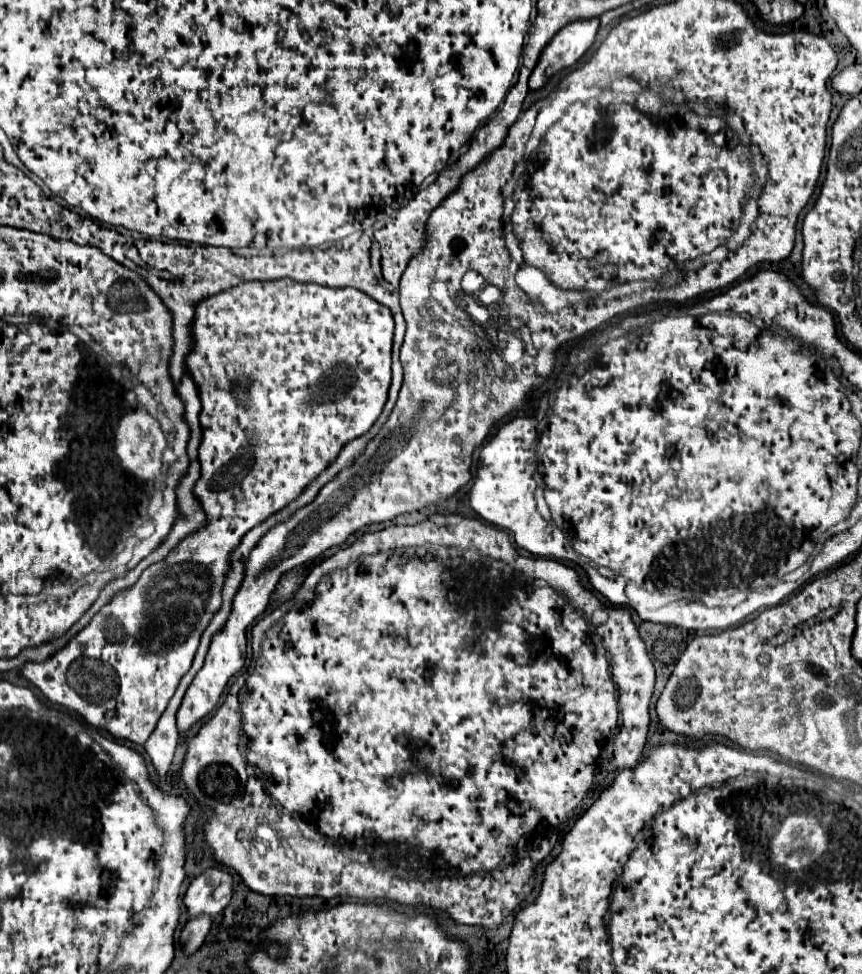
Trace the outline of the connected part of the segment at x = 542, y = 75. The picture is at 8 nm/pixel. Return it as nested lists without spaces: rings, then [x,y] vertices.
[[[595,17],[591,21],[573,21],[571,25],[565,25],[549,41],[547,49],[543,49],[537,67],[529,77],[529,87],[541,89],[549,75],[577,63],[585,55],[585,51],[593,45],[597,29],[599,19]]]

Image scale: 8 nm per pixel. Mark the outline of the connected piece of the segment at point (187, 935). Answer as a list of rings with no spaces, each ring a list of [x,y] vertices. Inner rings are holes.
[[[205,913],[195,919],[189,919],[181,931],[181,945],[185,953],[197,951],[203,945],[203,939],[209,933],[209,929],[211,929],[211,917],[207,917]]]

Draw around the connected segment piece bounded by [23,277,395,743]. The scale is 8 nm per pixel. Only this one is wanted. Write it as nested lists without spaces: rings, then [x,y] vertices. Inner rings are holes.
[[[287,277],[279,279],[279,281],[247,281],[243,285],[235,285],[231,289],[225,289],[223,293],[217,293],[217,295],[211,295],[211,297],[199,301],[195,305],[195,317],[193,317],[193,325],[191,325],[193,347],[191,347],[191,353],[185,357],[185,369],[189,371],[189,375],[193,377],[193,381],[199,387],[199,399],[201,399],[201,407],[203,407],[199,413],[199,421],[201,421],[201,429],[203,429],[203,437],[199,443],[201,477],[195,483],[195,497],[199,499],[199,503],[205,511],[207,523],[197,533],[187,535],[187,539],[183,539],[163,561],[147,567],[141,573],[139,581],[135,585],[131,585],[131,589],[123,589],[123,593],[115,593],[115,597],[111,597],[111,601],[99,613],[95,613],[91,623],[85,629],[81,629],[63,649],[59,649],[59,653],[55,653],[55,657],[49,657],[43,663],[23,665],[23,677],[29,679],[37,689],[41,689],[41,693],[51,703],[57,703],[57,705],[77,711],[79,715],[85,717],[87,723],[91,723],[95,727],[103,727],[115,737],[131,739],[133,743],[145,743],[149,739],[149,735],[153,733],[159,717],[167,709],[167,703],[173,697],[181,677],[191,667],[203,629],[207,629],[207,625],[211,623],[211,617],[221,609],[223,585],[225,585],[227,573],[231,571],[231,553],[239,547],[245,533],[249,529],[261,525],[265,521],[265,517],[271,517],[273,513],[277,513],[279,509],[285,509],[291,501],[295,501],[297,493],[299,493],[295,489],[297,487],[307,489],[307,483],[313,481],[313,473],[319,475],[323,469],[327,469],[327,463],[331,465],[331,461],[335,461],[335,453],[339,453],[341,447],[345,447],[345,441],[349,443],[355,437],[361,437],[363,433],[367,433],[371,429],[371,425],[377,421],[377,417],[381,415],[383,405],[387,401],[387,391],[391,385],[393,329],[395,329],[395,321],[393,321],[391,311],[385,305],[377,303],[373,297],[359,293],[359,289],[327,289],[325,285],[297,283]],[[339,367],[351,369],[351,377],[339,377],[335,373],[335,369],[339,369]],[[289,385],[293,385],[297,389],[305,389],[305,391],[297,391],[299,395],[303,393],[303,397],[299,397],[299,395],[289,397]],[[213,429],[215,429],[215,459],[213,459],[213,447],[205,445],[205,439],[207,439],[207,435],[213,433]]]

